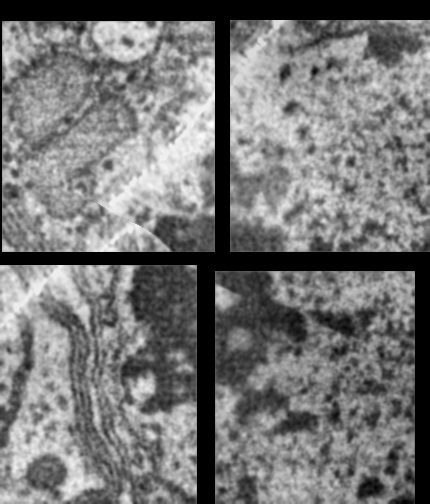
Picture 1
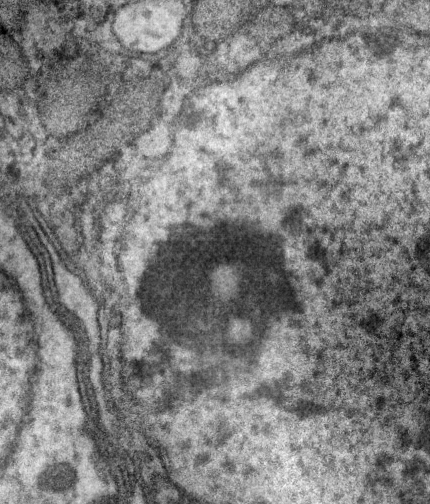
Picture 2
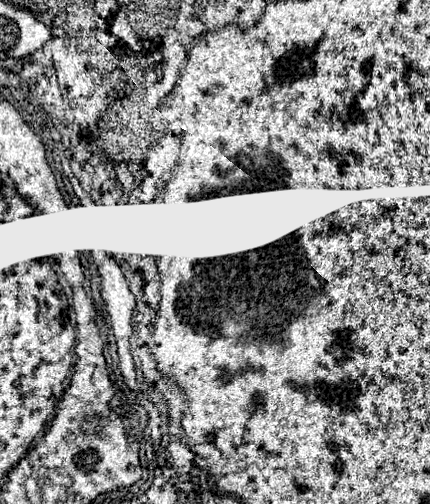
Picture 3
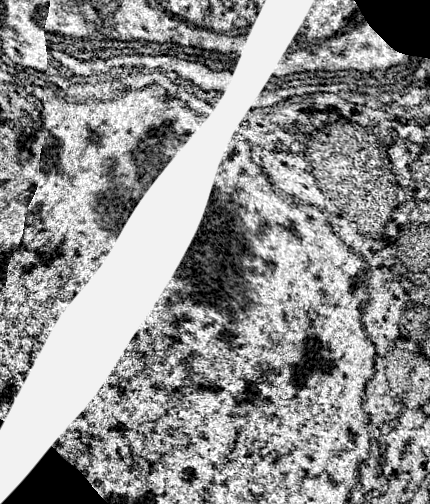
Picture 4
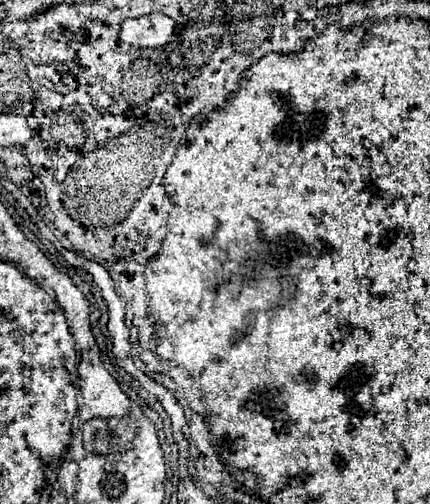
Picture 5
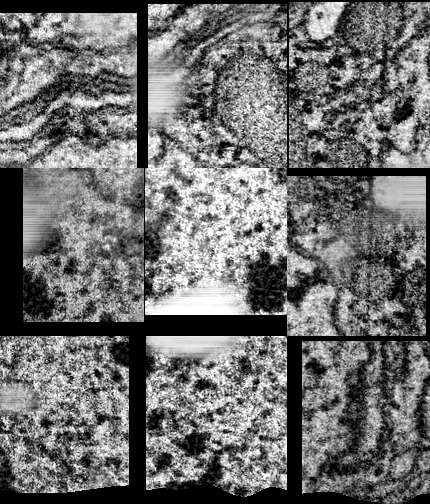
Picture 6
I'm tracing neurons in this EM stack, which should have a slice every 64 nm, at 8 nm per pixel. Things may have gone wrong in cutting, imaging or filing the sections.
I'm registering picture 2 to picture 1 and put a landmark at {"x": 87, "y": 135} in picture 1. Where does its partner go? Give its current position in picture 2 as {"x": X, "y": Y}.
{"x": 113, "y": 126}

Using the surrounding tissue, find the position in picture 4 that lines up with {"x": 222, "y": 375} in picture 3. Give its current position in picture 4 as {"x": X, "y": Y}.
{"x": 89, "y": 137}

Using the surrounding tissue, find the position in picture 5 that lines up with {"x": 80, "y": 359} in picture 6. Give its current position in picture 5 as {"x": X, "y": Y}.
{"x": 403, "y": 279}

